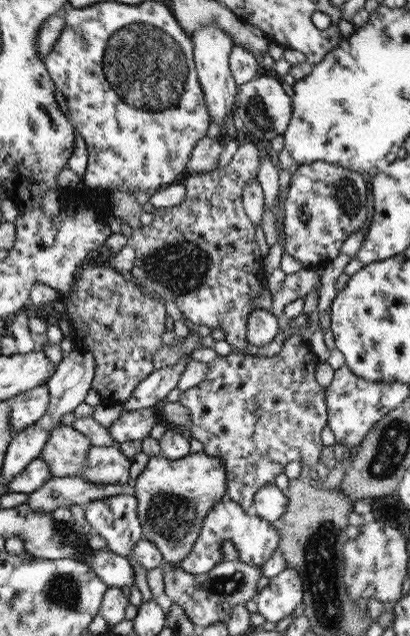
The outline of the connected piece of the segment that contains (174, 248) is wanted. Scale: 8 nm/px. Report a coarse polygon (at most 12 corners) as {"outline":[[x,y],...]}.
{"outline":[[252,141],[132,231],[135,281],[245,354],[264,255]]}

